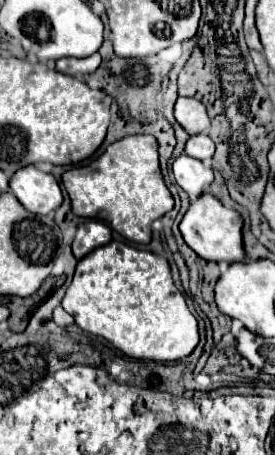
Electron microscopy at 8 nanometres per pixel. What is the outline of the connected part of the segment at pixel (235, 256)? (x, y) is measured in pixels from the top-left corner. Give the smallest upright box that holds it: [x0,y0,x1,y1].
[179,193,245,263]

